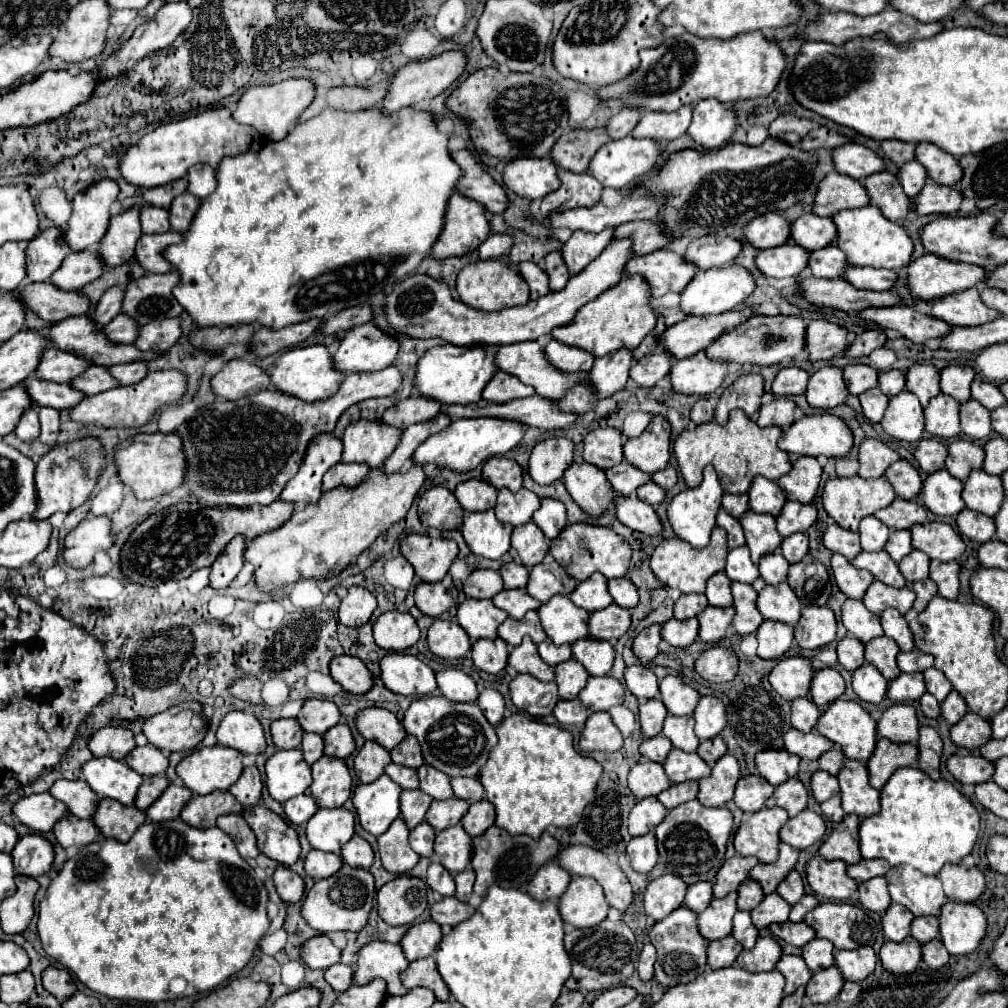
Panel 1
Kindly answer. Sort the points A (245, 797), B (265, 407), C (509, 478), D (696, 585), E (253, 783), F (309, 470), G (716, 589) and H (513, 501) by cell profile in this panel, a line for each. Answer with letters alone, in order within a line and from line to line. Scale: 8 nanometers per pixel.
A E
B
C
D
F
G
H

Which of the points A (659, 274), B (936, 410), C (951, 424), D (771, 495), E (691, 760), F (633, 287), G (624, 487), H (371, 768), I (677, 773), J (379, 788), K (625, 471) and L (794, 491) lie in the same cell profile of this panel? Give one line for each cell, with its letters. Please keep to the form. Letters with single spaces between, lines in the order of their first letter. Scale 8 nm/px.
A
B C
D
E I
F
G K
H
J
L

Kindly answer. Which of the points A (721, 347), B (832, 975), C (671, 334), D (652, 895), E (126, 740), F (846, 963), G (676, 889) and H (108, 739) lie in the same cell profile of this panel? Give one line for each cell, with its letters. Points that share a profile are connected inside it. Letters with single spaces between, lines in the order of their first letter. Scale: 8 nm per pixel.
A
B
C
D G
E H
F

